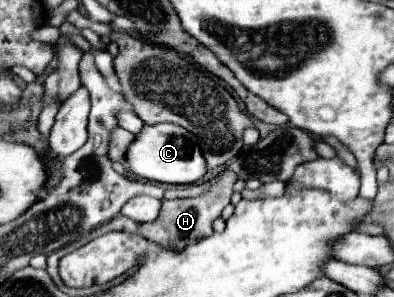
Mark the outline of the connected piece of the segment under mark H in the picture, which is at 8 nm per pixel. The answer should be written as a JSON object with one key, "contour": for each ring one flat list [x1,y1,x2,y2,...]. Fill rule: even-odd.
{"contour":[[232,171,222,173,212,179,212,185,206,193,194,197,194,199,174,199,174,201,162,201,162,211,160,217,152,223,136,223,124,215,114,217,112,221,106,223,108,231,132,231,138,233,158,245,164,245,166,249,184,249,184,245,196,243,200,237,208,237,212,233,212,221,222,213,222,209,230,203,230,197,234,193,234,183,236,175]]}

